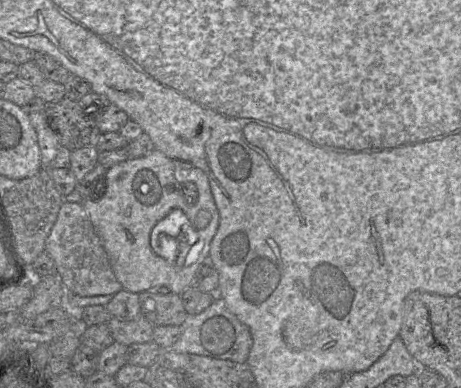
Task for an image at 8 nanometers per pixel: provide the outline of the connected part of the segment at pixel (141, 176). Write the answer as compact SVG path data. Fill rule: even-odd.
M154 149L146 156L129 158L123 162L110 167L105 174L105 186L95 186L96 195L94 199L85 199L82 203L88 217L108 255L112 270L124 290L132 293L142 293L154 287L167 287L176 294L182 294L187 288L196 285L198 271L206 261L210 261L210 249L212 240L220 224L220 215L216 207L209 179L204 171L189 163L166 156L160 150ZM173 209L196 211L206 209L212 213L212 219L205 229L198 231L195 245L191 246L185 259L185 250L177 249L171 251L171 246L166 245L164 238L167 237L166 229L158 230L158 239L163 242L161 252L170 253L171 259L159 255L151 245L151 233L156 225L164 219Z

